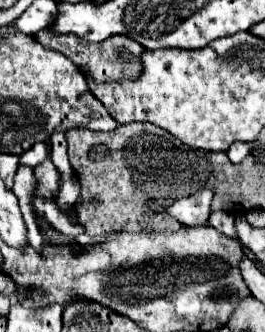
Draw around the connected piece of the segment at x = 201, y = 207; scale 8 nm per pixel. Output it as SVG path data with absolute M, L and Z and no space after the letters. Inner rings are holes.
M204 188L198 190L194 194L190 194L188 198L180 198L176 200L172 206L160 206L156 202L148 202L146 208L156 212L156 214L164 214L164 216L172 216L182 224L188 226L202 226L208 222L210 216L210 204L212 204L212 190Z

